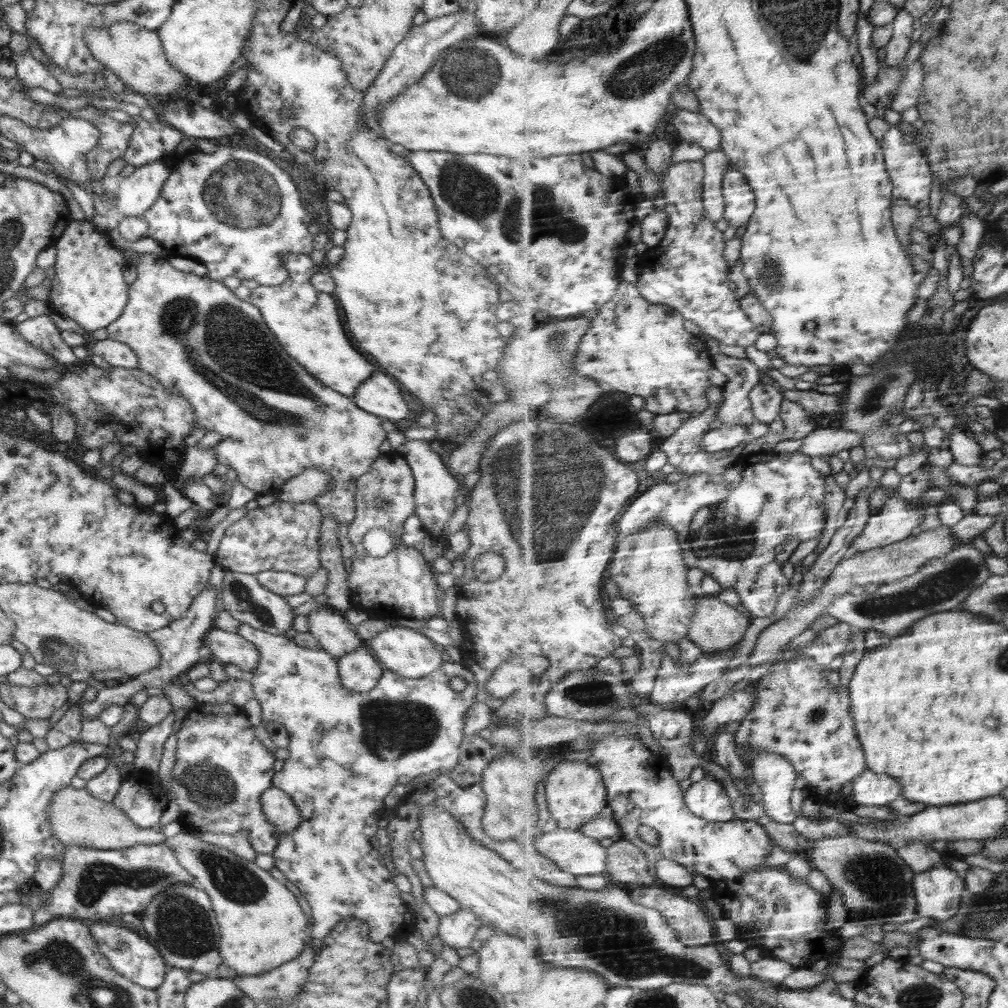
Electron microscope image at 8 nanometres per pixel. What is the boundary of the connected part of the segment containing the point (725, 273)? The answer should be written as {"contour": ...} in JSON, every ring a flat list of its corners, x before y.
{"contour":[[703,159,674,164,663,178,670,226,656,263,642,269,637,282,640,291,652,303,675,307,687,320,697,323,702,332,720,343,750,348,763,331,758,330,743,309,738,294,732,290,732,266,724,256,728,246,726,234,716,226,716,221,706,218,704,189,707,167]]}

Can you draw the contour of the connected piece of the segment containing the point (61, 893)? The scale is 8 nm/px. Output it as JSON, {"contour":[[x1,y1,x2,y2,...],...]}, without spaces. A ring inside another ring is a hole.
{"contour":[[166,842,136,844,125,850,98,850,84,846,66,846,60,859,63,876,44,903,54,918,66,917,85,923,106,920,112,916,139,914,156,894,174,884,193,884,193,880,172,854]]}

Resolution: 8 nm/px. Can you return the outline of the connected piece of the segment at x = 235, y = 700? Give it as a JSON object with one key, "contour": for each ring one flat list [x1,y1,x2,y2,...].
{"contour":[[228,677,210,693,196,691,191,682,186,682,183,688,190,691,198,703,230,702,242,708,248,700,254,698,253,686,248,677,241,680]]}

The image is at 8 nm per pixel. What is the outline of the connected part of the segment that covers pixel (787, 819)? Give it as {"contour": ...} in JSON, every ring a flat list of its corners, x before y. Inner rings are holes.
{"contour":[[750,750,746,755,752,757,750,765,754,767,754,777,761,786,770,818,780,824,795,824,798,816,792,806,792,794,799,774,794,764,776,752,756,754]]}

